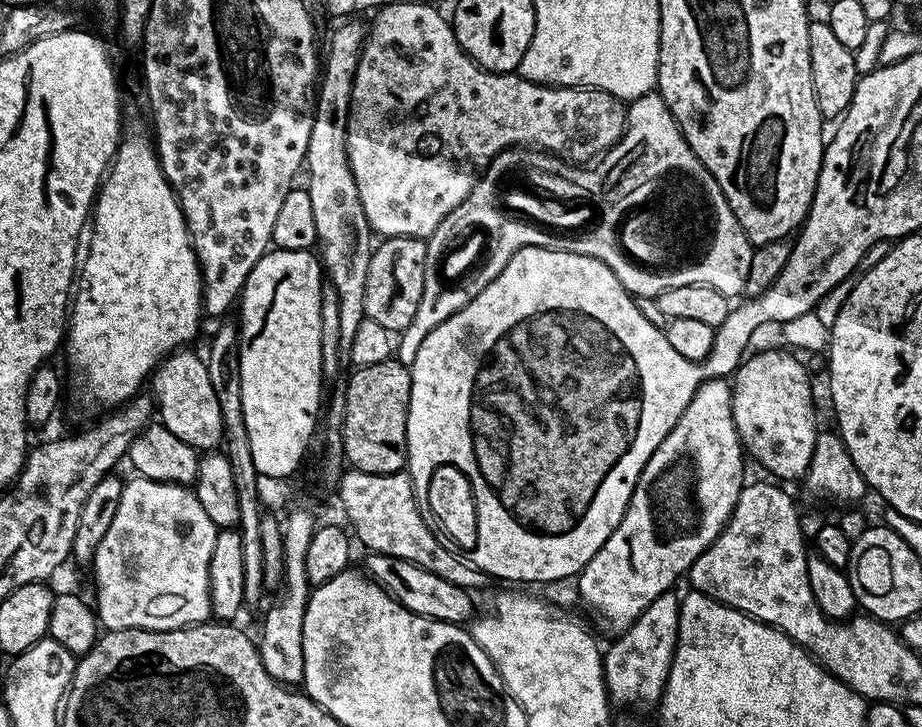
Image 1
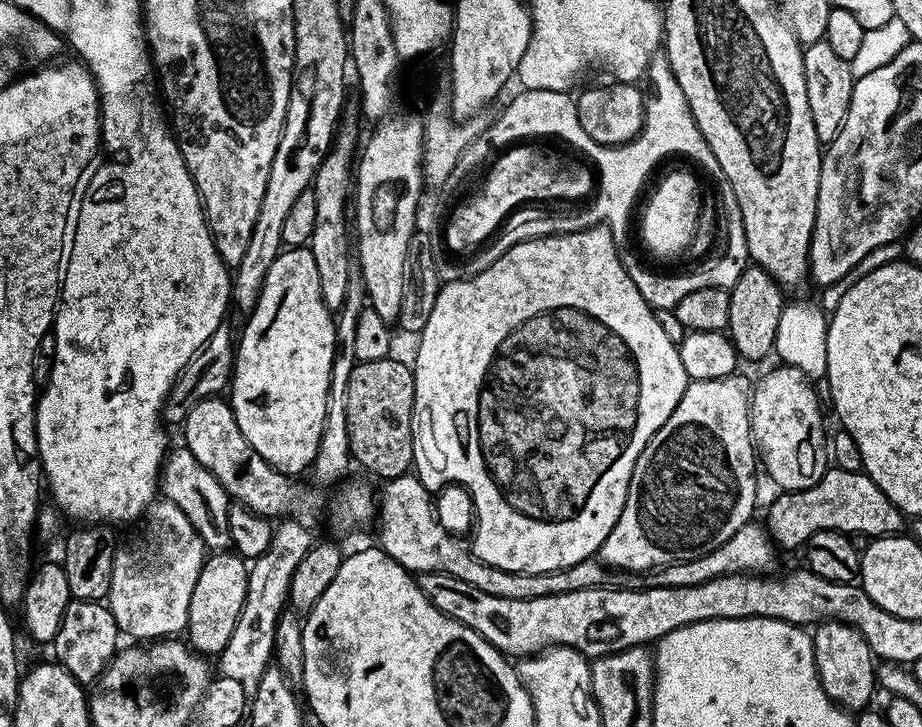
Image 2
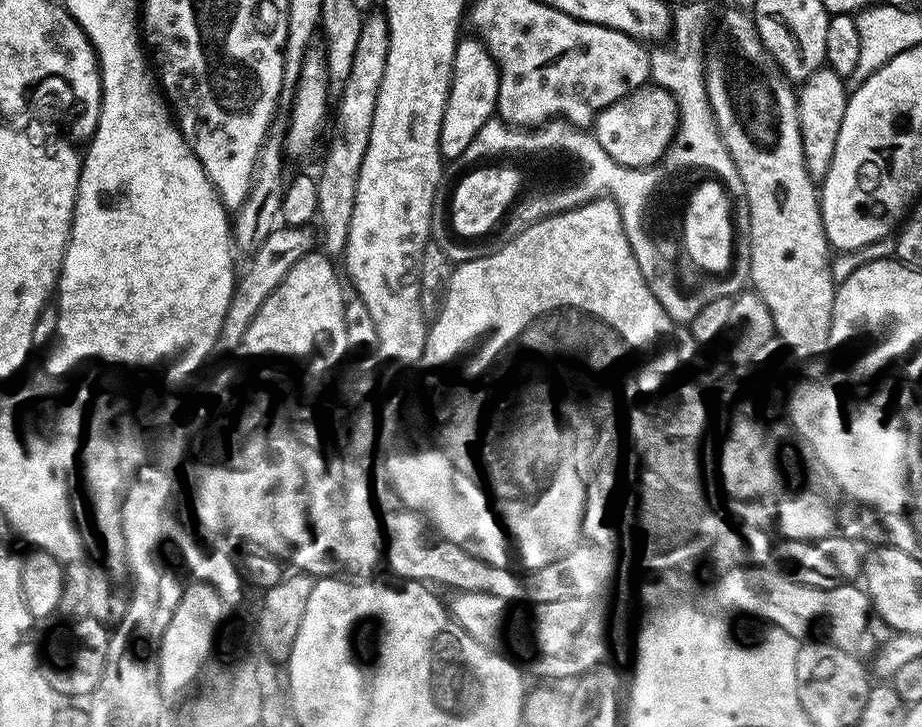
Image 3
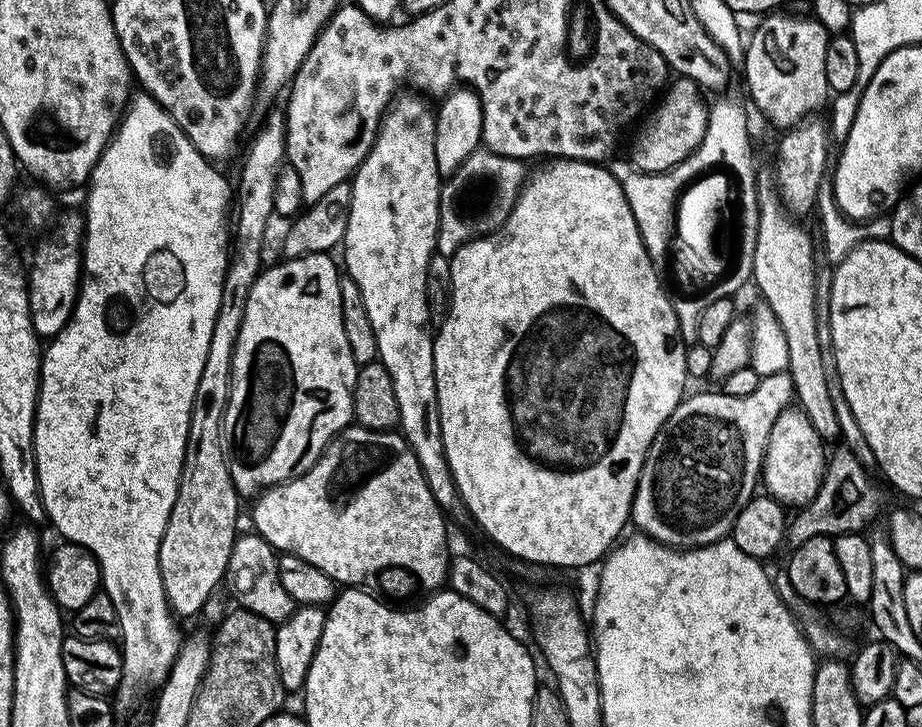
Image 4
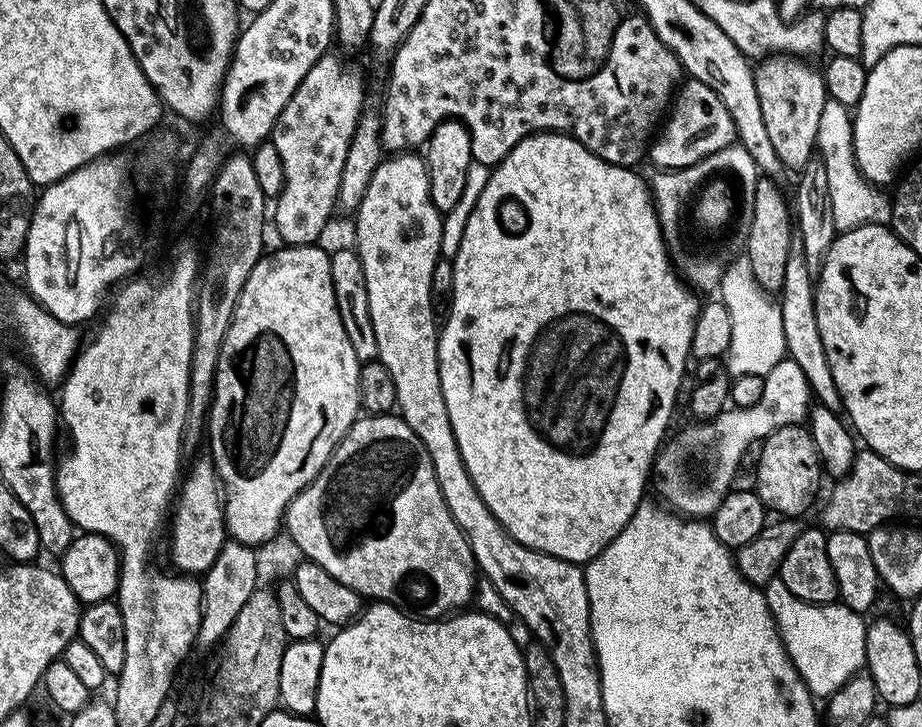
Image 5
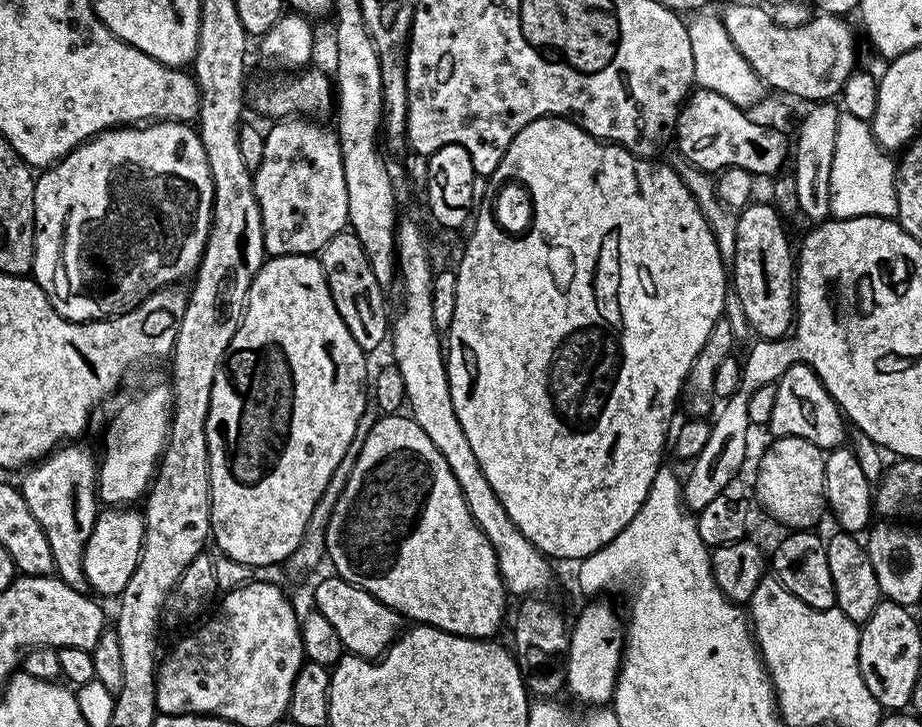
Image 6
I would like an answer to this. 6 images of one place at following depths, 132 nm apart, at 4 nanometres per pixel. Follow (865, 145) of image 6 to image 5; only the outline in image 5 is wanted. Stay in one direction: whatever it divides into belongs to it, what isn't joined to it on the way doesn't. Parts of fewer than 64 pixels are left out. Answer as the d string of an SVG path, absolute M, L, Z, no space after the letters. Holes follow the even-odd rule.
M827 99L822 107L821 125L818 126L816 148L819 159L826 166L826 186L830 190L830 207L834 209L834 226L837 233L848 232L863 224L884 224L891 217L892 201L887 191L871 184L856 165L853 113L842 102Z

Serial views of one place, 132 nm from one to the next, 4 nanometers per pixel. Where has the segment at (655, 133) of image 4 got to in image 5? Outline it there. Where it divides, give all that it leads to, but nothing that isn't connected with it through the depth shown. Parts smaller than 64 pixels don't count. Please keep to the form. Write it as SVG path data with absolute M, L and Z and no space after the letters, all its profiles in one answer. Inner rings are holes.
M685 79L679 85L674 99L670 105L670 111L659 129L658 135L650 145L650 160L656 163L655 167L660 170L678 169L694 166L699 160L707 158L723 148L730 147L737 139L736 128L731 120L730 111L722 104L718 94L696 79Z

